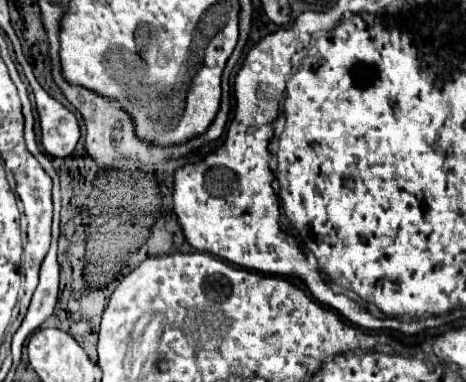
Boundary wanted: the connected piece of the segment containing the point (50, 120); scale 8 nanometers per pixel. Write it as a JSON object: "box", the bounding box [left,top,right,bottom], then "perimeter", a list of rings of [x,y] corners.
{"box":[18,53,80,157],"perimeter":[[[18,53],[18,61],[36,97],[36,111],[40,115],[44,151],[52,157],[70,157],[80,139],[80,125],[76,115],[40,87],[24,55]]]}

